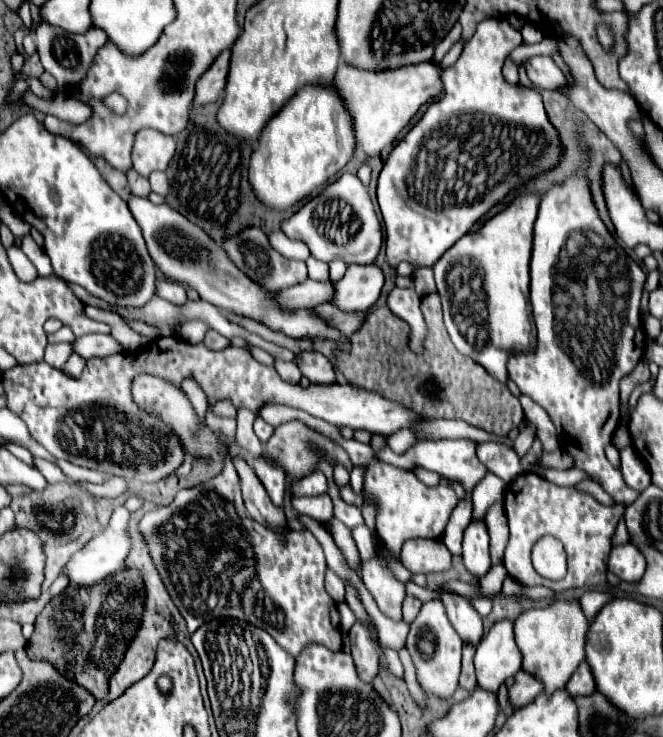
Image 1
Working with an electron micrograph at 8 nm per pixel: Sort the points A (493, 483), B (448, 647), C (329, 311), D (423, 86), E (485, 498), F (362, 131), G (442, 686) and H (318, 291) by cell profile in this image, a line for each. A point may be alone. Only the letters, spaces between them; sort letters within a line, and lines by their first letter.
A E
B G
C
D F
H

